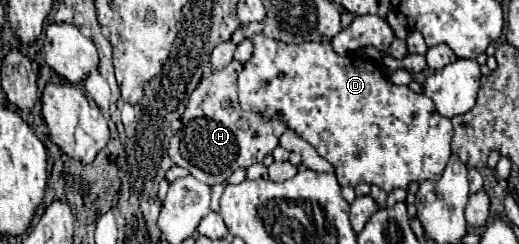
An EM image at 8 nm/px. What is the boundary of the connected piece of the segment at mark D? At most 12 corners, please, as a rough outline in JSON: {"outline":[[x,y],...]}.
{"outline":[[264,35],[242,109],[340,185],[438,181],[452,123],[366,57]]}

